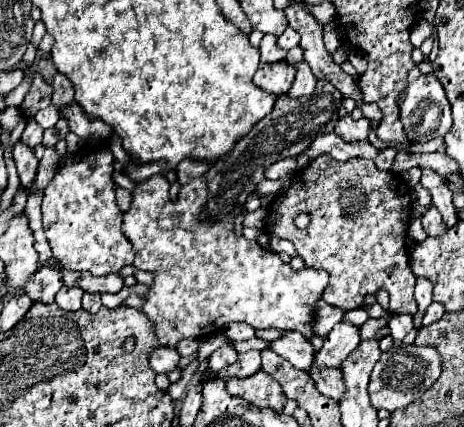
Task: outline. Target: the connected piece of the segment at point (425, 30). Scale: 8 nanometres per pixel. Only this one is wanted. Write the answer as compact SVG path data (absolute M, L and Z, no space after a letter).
M420 18L413 26L410 33L410 41L415 48L418 48L424 40L436 32L434 24L429 23L426 19Z

